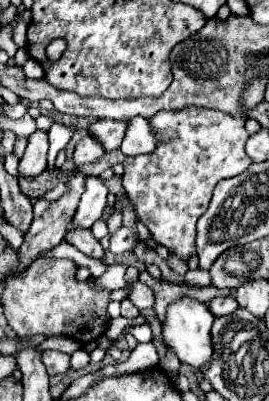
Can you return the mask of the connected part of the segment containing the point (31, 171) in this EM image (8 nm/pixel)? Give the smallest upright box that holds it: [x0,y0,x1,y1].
[19,131,49,177]

